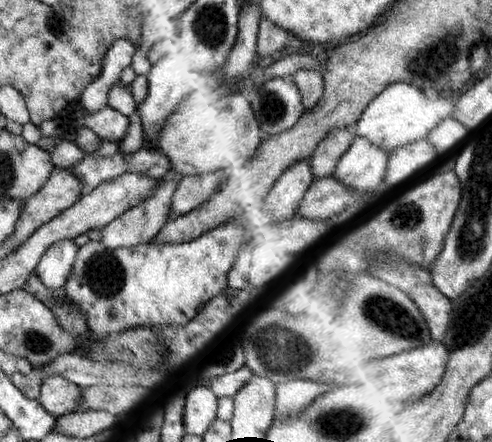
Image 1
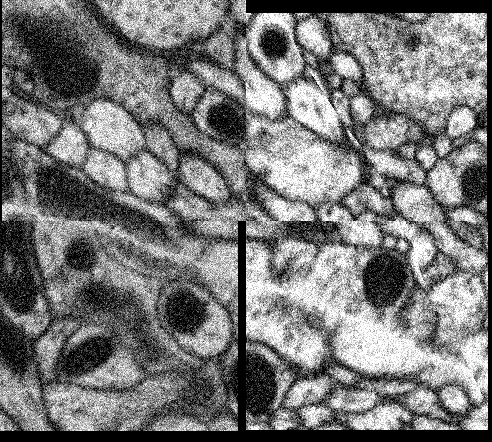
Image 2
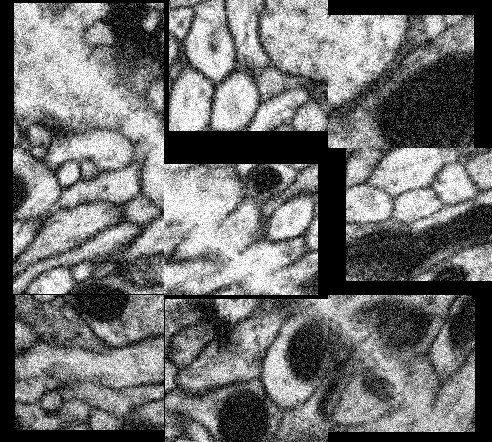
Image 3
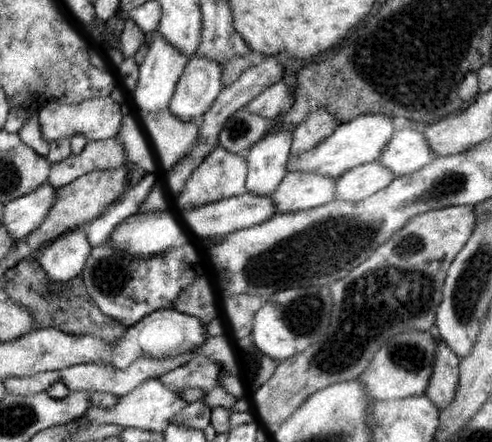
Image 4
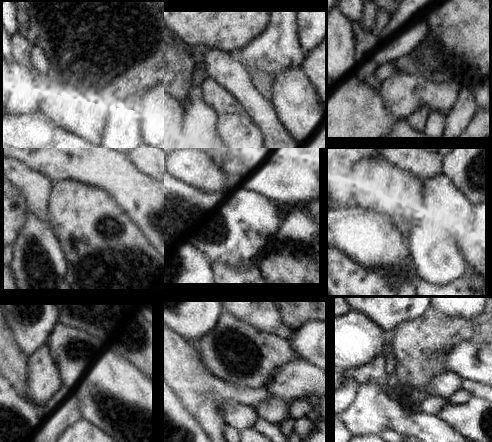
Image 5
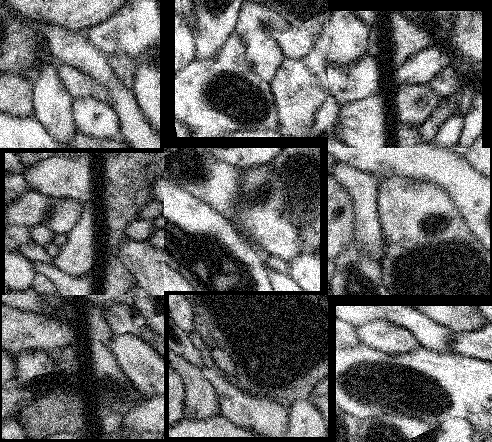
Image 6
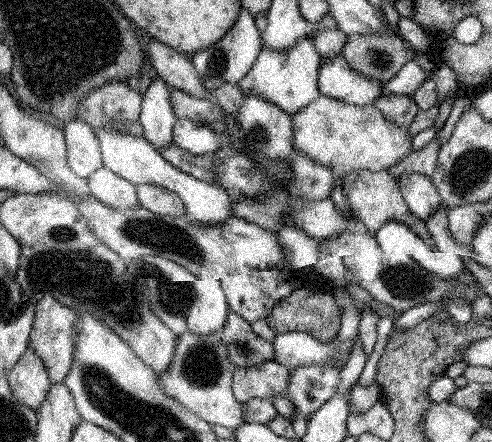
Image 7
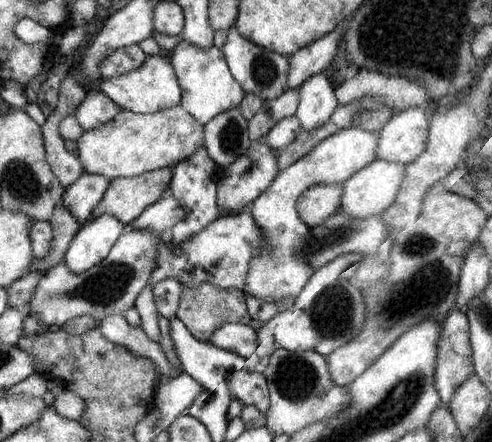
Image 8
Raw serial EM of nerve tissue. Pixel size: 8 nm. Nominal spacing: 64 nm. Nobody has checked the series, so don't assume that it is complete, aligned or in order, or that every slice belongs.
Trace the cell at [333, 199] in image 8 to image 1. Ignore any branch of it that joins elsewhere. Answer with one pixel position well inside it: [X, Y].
[361, 167]

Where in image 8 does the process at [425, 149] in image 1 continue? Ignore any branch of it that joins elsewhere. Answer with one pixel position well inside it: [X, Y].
[370, 192]

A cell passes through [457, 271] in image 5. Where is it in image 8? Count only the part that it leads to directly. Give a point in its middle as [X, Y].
[95, 239]

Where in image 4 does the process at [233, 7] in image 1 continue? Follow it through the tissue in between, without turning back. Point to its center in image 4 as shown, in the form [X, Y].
[181, 19]

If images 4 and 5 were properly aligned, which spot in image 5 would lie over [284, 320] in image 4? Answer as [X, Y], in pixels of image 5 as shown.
[184, 275]

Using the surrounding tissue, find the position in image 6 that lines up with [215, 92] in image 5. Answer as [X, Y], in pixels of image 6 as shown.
[66, 71]

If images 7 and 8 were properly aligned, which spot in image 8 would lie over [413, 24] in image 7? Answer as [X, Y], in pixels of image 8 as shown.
[79, 25]

